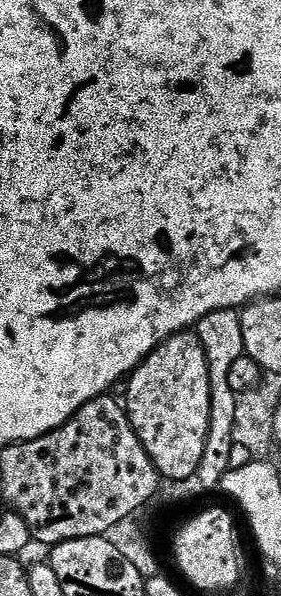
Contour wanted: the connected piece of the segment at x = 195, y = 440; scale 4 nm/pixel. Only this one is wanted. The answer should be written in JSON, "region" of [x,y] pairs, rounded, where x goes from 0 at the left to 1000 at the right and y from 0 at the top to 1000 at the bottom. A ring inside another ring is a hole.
{"region":[[[641,557],[591,567],[480,616],[448,641],[452,710],[466,713],[488,738],[502,738],[552,784],[573,787],[577,782],[594,782],[594,789],[651,789],[651,782],[698,784],[726,755],[726,733],[740,725],[751,691],[747,617],[737,614],[733,591],[722,589],[698,562],[680,557]],[[566,721],[594,721],[594,728],[566,735]]]}

